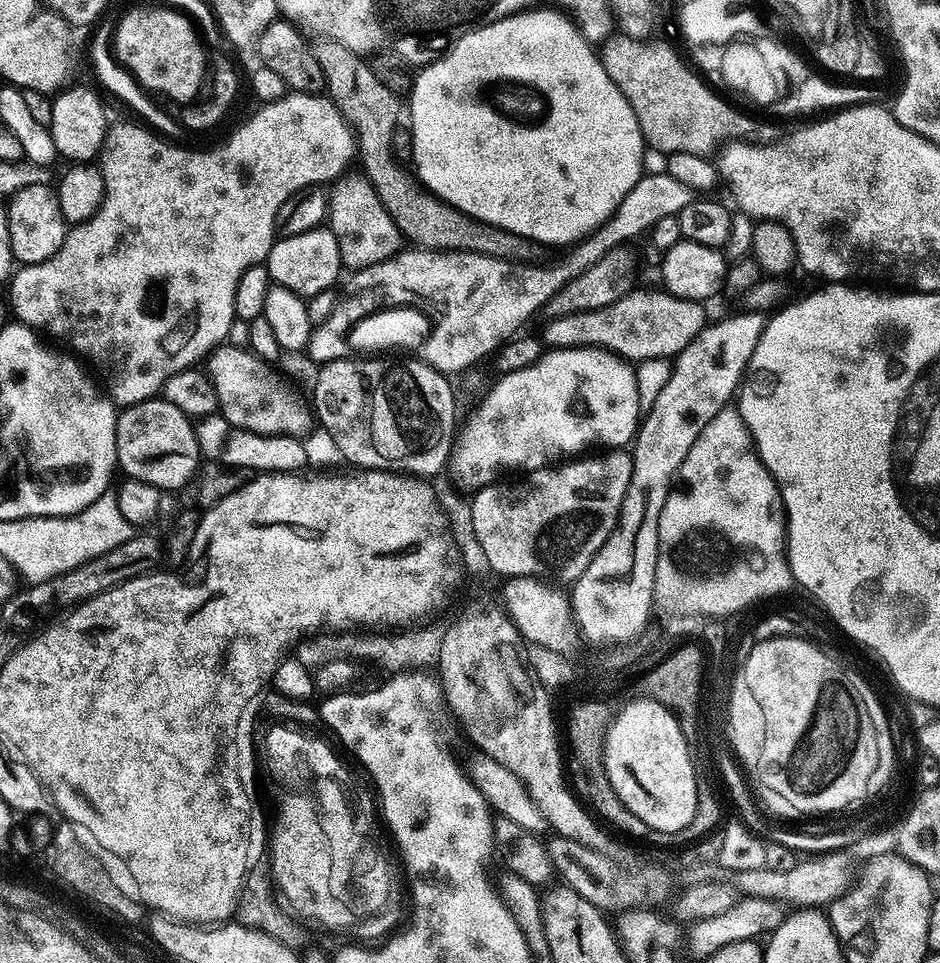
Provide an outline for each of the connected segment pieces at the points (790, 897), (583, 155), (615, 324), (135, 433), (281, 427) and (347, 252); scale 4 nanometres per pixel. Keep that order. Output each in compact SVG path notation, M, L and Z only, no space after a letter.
M823 853L820 857L810 858L808 862L799 861L788 872L776 872L766 867L735 873L735 889L743 897L774 901L792 908L820 908L829 905L849 885L848 860L843 853Z
M527 10L515 16L485 23L484 32L465 31L447 52L425 63L417 71L421 72L412 84L412 160L416 163L416 179L439 200L445 200L450 206L482 222L502 226L502 230L522 234L545 246L571 246L601 228L614 214L614 210L618 210L622 198L626 198L626 194L634 190L644 172L646 145L630 102L612 86L610 74L604 72L604 63L601 62L597 49L582 36L572 22L566 23L565 28L559 28L556 24L544 28L543 20L550 19L552 14L548 10L541 13L540 11Z
M634 288L606 307L551 317L544 323L538 338L545 347L600 347L629 362L639 362L658 357L674 358L707 327L708 319L701 301L678 298L658 288Z
M163 398L127 405L116 417L116 462L119 471L125 472L123 474L125 477L153 484L161 490L183 489L184 485L196 475L202 463L193 421L185 412L178 410L178 406Z
M219 346L213 349L206 360L206 371L212 379L216 393L218 394L219 415L226 418L235 428L250 430L259 436L294 436L307 437L307 432L314 428L314 412L309 401L300 397L300 392L284 376L275 372L273 365L266 360L259 360L248 348L233 348L231 346Z
M359 178L353 184L337 183L333 192L327 193L327 227L336 235L340 262L345 269L359 270L374 266L386 258L395 256L402 248L402 237L398 226L390 218L386 206L378 198L367 179Z

